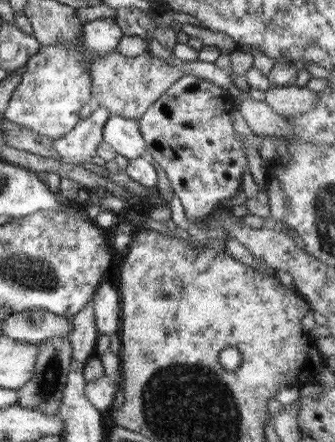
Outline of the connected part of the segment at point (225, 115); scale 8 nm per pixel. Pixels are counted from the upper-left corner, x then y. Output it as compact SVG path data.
M185 75L157 99L138 121L139 132L146 141L148 155L153 157L159 167L165 170L173 192L181 200L189 223L203 224L212 210L220 204L228 203L242 188L242 177L248 167L246 153L233 134L232 115L235 109L235 94L205 79Z

